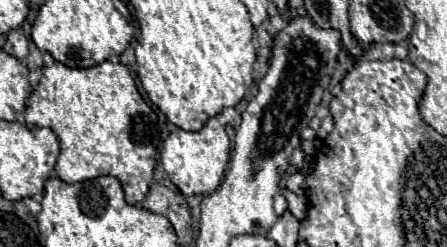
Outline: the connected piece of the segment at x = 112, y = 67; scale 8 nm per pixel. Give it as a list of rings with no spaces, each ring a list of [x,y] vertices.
[[[103,61],[89,69],[69,69],[61,63],[53,63],[51,67],[43,67],[41,81],[37,89],[29,97],[29,105],[25,109],[27,127],[49,127],[61,141],[61,153],[55,165],[57,175],[65,183],[81,183],[87,179],[95,179],[101,175],[113,175],[121,181],[125,191],[125,201],[129,205],[139,205],[147,191],[149,181],[153,177],[155,155],[161,143],[157,129],[157,115],[139,95],[135,81],[129,69],[121,63]]]

